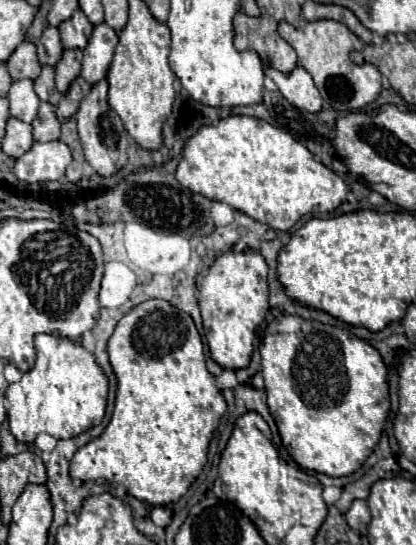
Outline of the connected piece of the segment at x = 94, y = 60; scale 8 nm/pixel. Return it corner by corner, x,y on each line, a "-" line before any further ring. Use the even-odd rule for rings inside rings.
106,22
94,26
88,46
84,48
84,60
80,72
88,84
94,84
94,80
102,80
106,76
116,44
118,34
114,28
110,28

